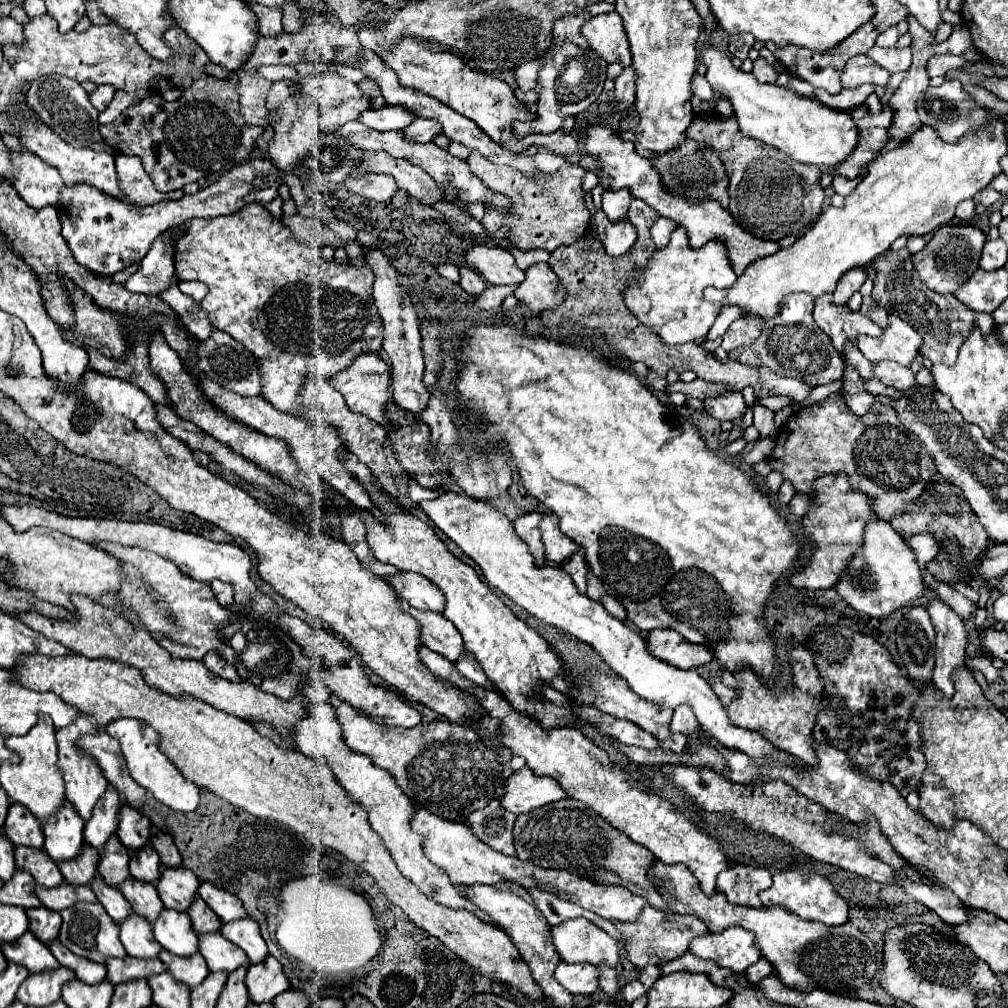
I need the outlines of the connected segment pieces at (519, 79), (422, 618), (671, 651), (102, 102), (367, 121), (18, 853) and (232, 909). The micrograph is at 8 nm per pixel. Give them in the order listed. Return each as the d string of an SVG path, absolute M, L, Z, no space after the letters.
M530 61L530 63L522 63L514 77L516 77L516 85L518 89L522 91L530 91L532 87L536 87L536 79L538 79L538 67L540 67L540 61Z
M398 597L400 609L410 613L410 617L414 617L420 627L422 627L422 643L434 651L438 651L440 655L452 659L452 663L456 663L460 659L460 655L464 655L464 647L462 647L462 639L458 629L454 627L452 621L448 621L446 617L442 617L440 613L424 613L420 609L414 609L410 605L404 603L404 599Z
M674 629L650 631L648 647L652 655L658 655L660 659L666 659L674 667L682 667L682 669L698 669L714 659L712 651L706 645L688 643Z
M100 85L100 87L96 87L96 91L90 95L90 101L92 101L92 105L94 105L98 111L104 111L104 109L110 105L110 101L114 99L114 93L116 93L114 87L110 87L110 85Z
M384 105L382 109L370 109L360 115L360 121L372 129L388 131L388 129L406 129L416 119L414 113L410 113L402 105Z
M16 847L14 857L16 857L16 865L26 869L36 879L38 885L56 887L64 879L58 865L54 863L54 859L50 859L50 855L46 855L44 849Z
M200 883L198 895L222 919L222 923L228 923L228 921L236 921L236 919L246 917L246 909L244 909L242 901L236 895L224 891L220 887L216 887L214 883Z

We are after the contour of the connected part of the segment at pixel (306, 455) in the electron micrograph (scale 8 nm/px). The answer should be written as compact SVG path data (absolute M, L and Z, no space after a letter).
M196 373L196 377L200 377L200 387L202 387L202 391L216 403L216 407L218 407L222 413L226 413L228 417L232 417L232 419L236 419L236 421L240 421L240 423L244 423L244 425L248 425L248 427L252 427L252 429L264 433L264 435L270 435L270 437L278 437L278 439L288 441L288 445L290 445L290 449L292 449L292 455L294 455L296 463L300 465L300 469L304 469L304 471L314 469L316 473L320 473L322 479L326 479L326 483L328 483L334 491L342 493L342 495L344 495L348 501L352 501L356 507L368 509L368 505L372 505L370 499L368 499L368 495L366 495L366 491L364 491L364 487L362 487L354 477L350 477L350 473L344 469L342 461L338 459L338 455L346 449L346 445L342 443L342 439L338 439L338 431L336 431L334 427L330 427L330 425L326 425L326 423L310 425L310 423L306 423L306 421L300 421L300 419L296 419L296 417L292 417L292 415L286 415L286 413L274 409L274 407L272 407L266 399L262 399L262 397L242 397L242 395L236 395L236 393L232 393L232 391L226 391L224 387L220 387L220 385L214 383L214 381L208 381L206 375L202 375L202 373Z

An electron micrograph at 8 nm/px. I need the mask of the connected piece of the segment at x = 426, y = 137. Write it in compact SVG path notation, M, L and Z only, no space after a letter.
M418 117L418 119L406 129L406 137L408 137L408 139L414 139L416 143L434 141L436 135L440 135L440 133L442 133L440 121L436 121L436 119L424 119L424 117Z

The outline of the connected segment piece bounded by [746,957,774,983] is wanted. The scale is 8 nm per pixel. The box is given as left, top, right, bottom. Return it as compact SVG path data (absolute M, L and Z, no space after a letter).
M760 957L754 965L748 967L746 971L746 977L750 983L758 983L758 979L764 979L766 975L770 975L774 969L772 969L772 963L768 963L764 957Z

